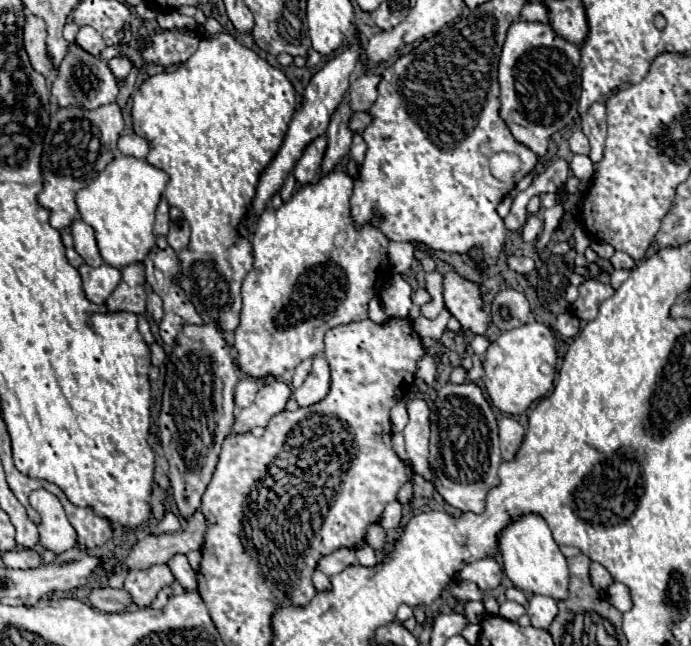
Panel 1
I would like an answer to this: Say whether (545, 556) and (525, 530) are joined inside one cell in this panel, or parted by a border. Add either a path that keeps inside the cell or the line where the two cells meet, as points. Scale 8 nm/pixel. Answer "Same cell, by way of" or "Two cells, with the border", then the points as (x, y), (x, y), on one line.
Same cell, by way of (543, 556)

